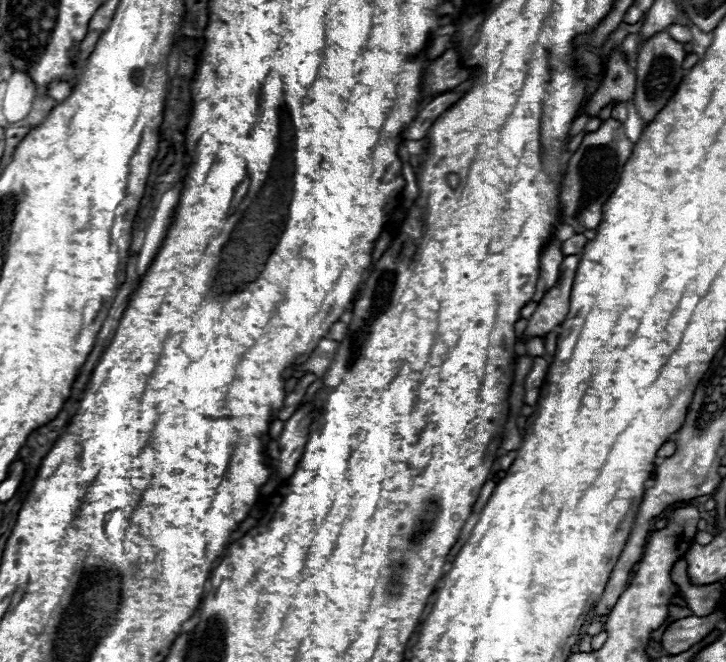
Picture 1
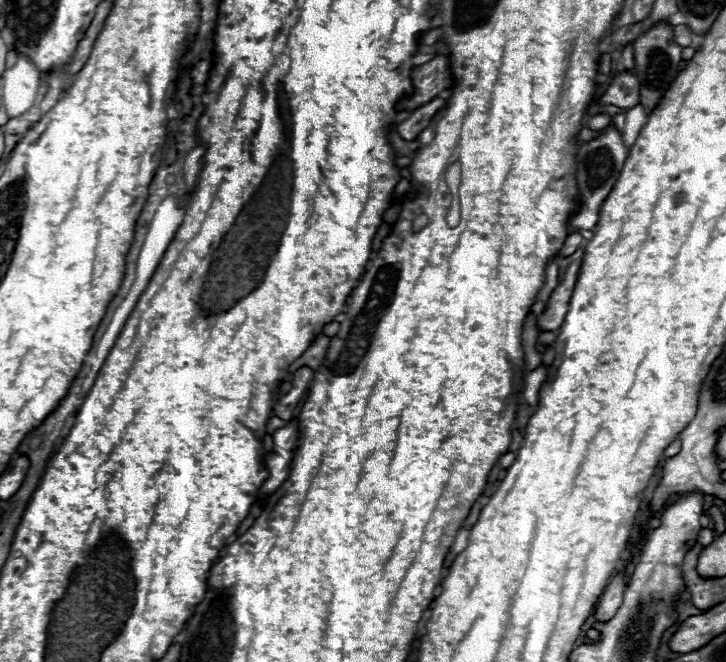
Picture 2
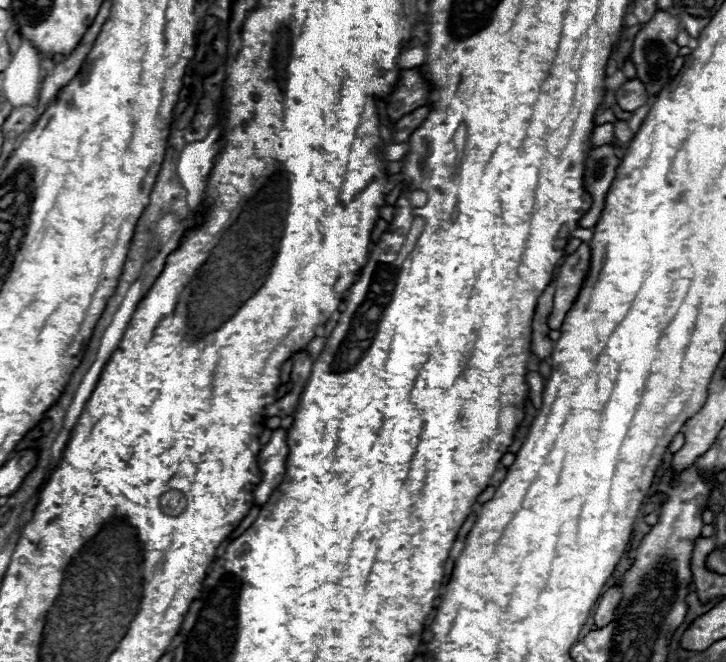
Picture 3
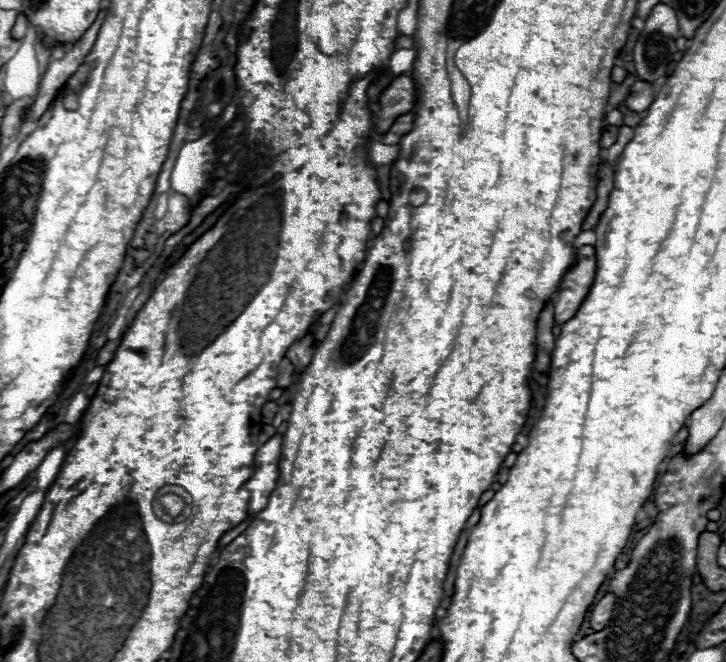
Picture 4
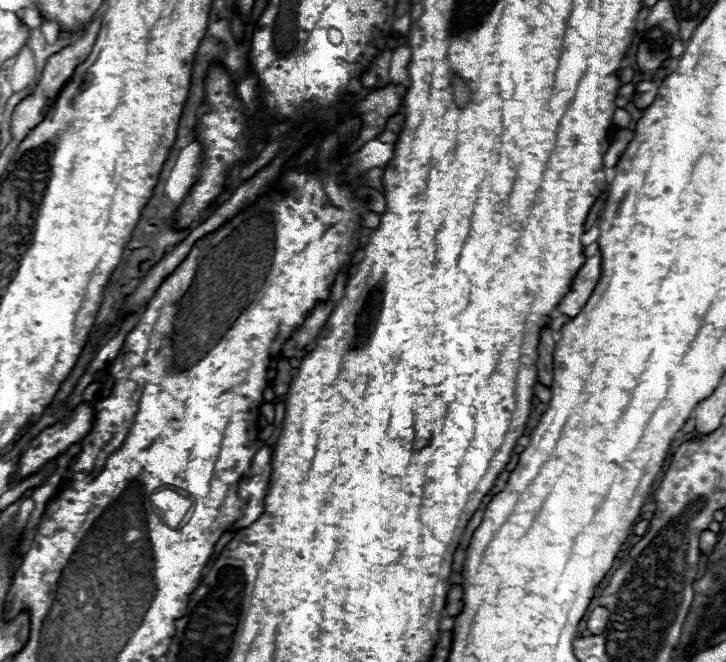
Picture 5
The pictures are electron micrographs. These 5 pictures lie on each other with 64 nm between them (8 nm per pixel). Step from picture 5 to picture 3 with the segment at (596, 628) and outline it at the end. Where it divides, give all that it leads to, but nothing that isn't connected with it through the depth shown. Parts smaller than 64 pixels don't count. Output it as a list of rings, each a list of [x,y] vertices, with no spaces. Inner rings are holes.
[[[612,586],[610,590],[606,590],[606,592],[598,598],[596,608],[594,608],[594,614],[592,614],[594,624],[596,624],[598,628],[604,628],[604,626],[608,626],[608,624],[612,622],[614,610],[616,610],[616,606],[620,604],[620,598],[622,598],[622,592],[620,592],[618,586]]]

